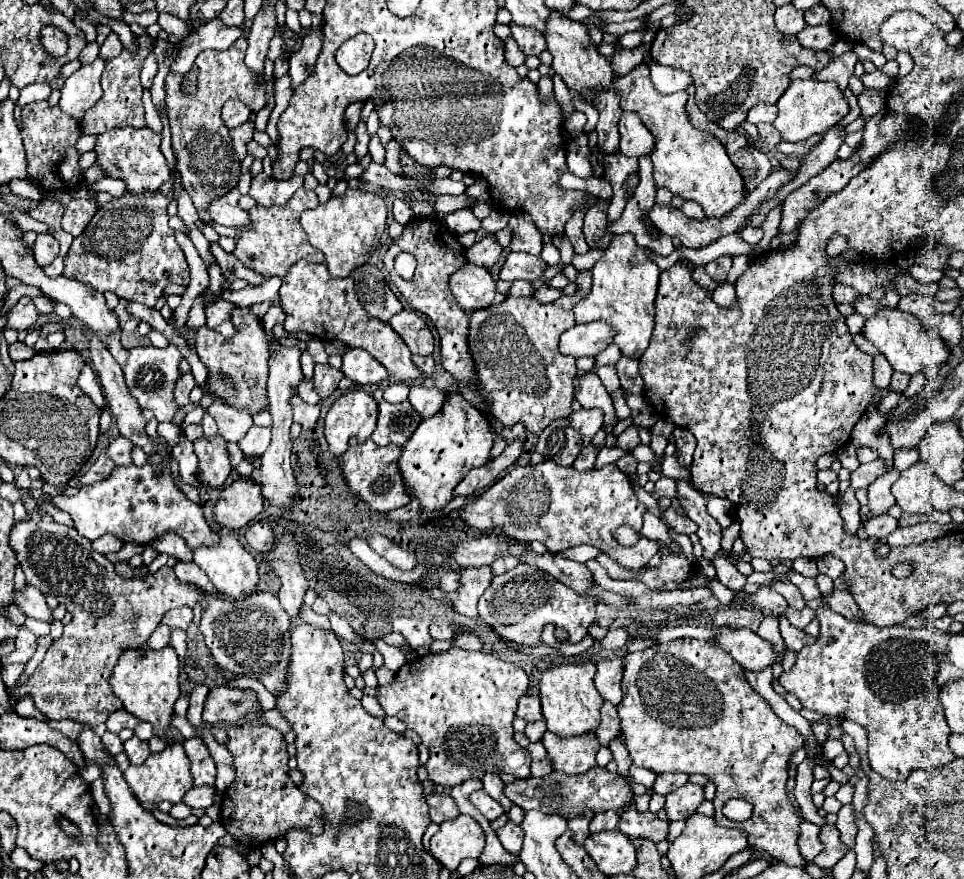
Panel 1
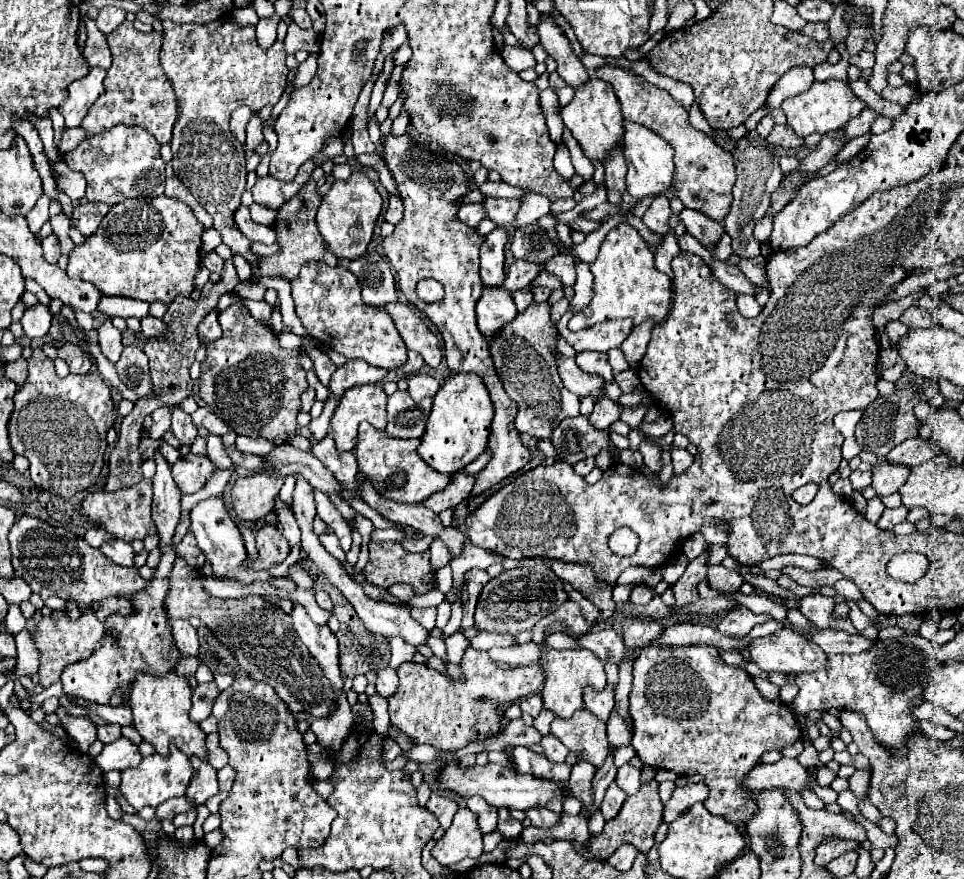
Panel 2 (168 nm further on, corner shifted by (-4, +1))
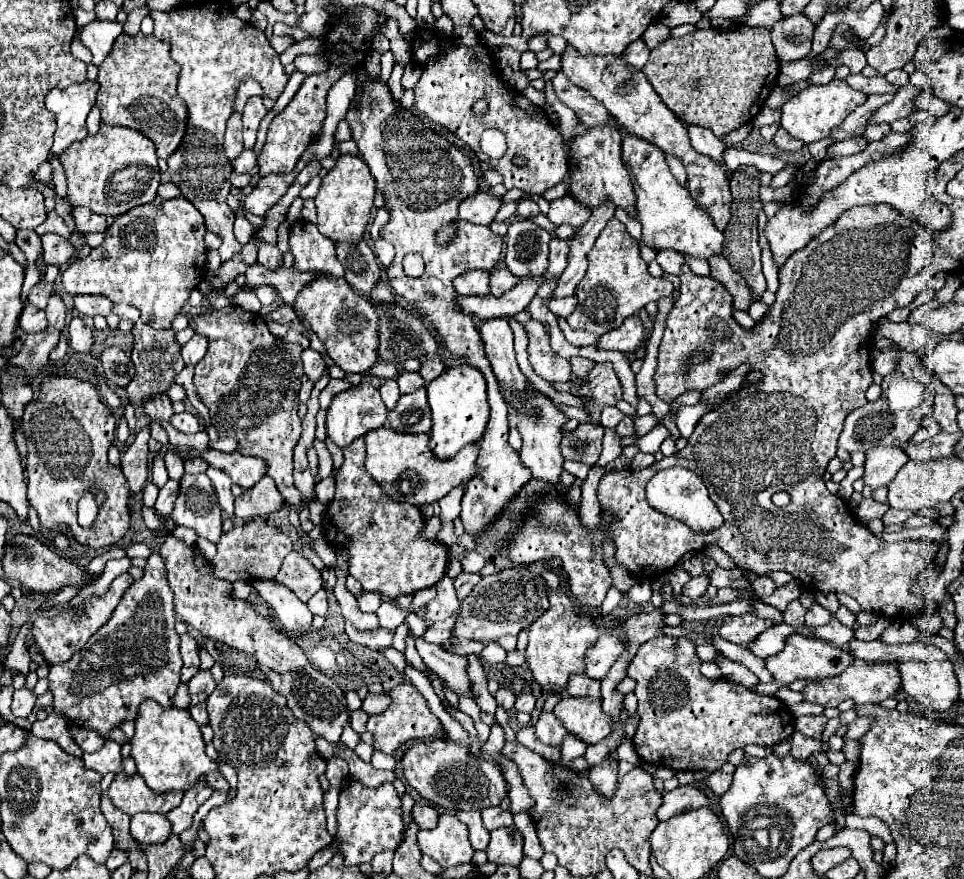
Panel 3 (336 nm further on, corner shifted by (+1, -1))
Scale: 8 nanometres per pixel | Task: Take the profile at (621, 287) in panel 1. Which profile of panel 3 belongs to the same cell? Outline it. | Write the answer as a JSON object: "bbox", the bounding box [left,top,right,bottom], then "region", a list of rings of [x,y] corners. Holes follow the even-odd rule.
{"bbox":[567,219,673,335],"region":[[[609,219],[587,257],[589,269],[575,293],[579,303],[577,309],[567,317],[571,329],[589,331],[595,335],[607,333],[611,329],[617,329],[627,317],[641,311],[649,301],[659,301],[673,293],[671,281],[649,275],[647,263],[639,255],[637,241],[617,219]]]}

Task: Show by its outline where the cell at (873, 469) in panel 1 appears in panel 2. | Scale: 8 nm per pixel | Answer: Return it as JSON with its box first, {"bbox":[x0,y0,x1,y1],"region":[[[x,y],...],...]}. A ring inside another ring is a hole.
{"bbox":[886,439,940,467],"region":[[[908,439],[904,443],[900,443],[898,447],[894,447],[888,455],[886,461],[888,463],[902,463],[908,467],[916,467],[920,463],[930,461],[932,457],[936,457],[940,453],[940,447],[934,439]]]}

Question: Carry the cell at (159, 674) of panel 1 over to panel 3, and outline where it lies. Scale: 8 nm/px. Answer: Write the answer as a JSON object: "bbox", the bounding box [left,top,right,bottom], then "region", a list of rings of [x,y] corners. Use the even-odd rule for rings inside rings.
{"bbox":[131,699,229,793],"region":[[[147,699],[145,703],[141,703],[139,713],[135,717],[135,735],[131,739],[133,749],[131,749],[131,757],[137,763],[137,773],[145,779],[145,783],[155,791],[155,793],[167,793],[167,791],[187,791],[191,787],[191,783],[195,783],[201,775],[207,777],[207,783],[213,789],[219,791],[227,791],[229,783],[225,781],[225,777],[221,775],[219,767],[215,761],[211,761],[205,755],[205,743],[201,737],[201,727],[193,721],[189,709],[179,709],[175,705],[171,707],[161,707],[157,701]]]}

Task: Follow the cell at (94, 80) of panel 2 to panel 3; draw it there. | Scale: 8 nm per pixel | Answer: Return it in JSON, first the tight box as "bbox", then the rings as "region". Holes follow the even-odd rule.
{"bbox":[47,79,99,155],"region":[[[87,79],[65,89],[51,89],[51,93],[47,95],[47,109],[51,109],[57,119],[55,143],[51,147],[55,155],[63,153],[67,145],[71,145],[73,141],[81,141],[87,135],[85,119],[95,105],[97,89],[99,83]]]}

